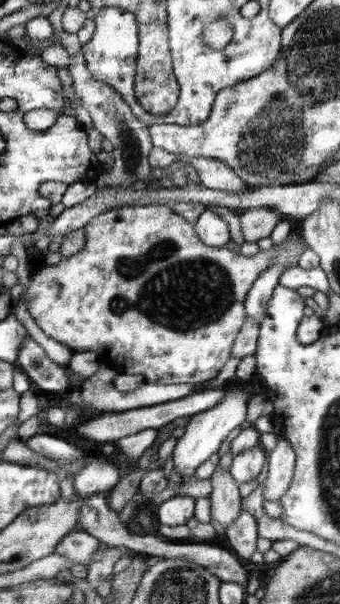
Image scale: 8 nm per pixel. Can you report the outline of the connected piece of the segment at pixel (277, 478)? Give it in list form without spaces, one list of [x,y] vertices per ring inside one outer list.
[[[282,433],[275,449],[267,453],[267,479],[264,482],[263,497],[266,501],[281,500],[287,487],[291,486],[295,474],[296,453]]]

